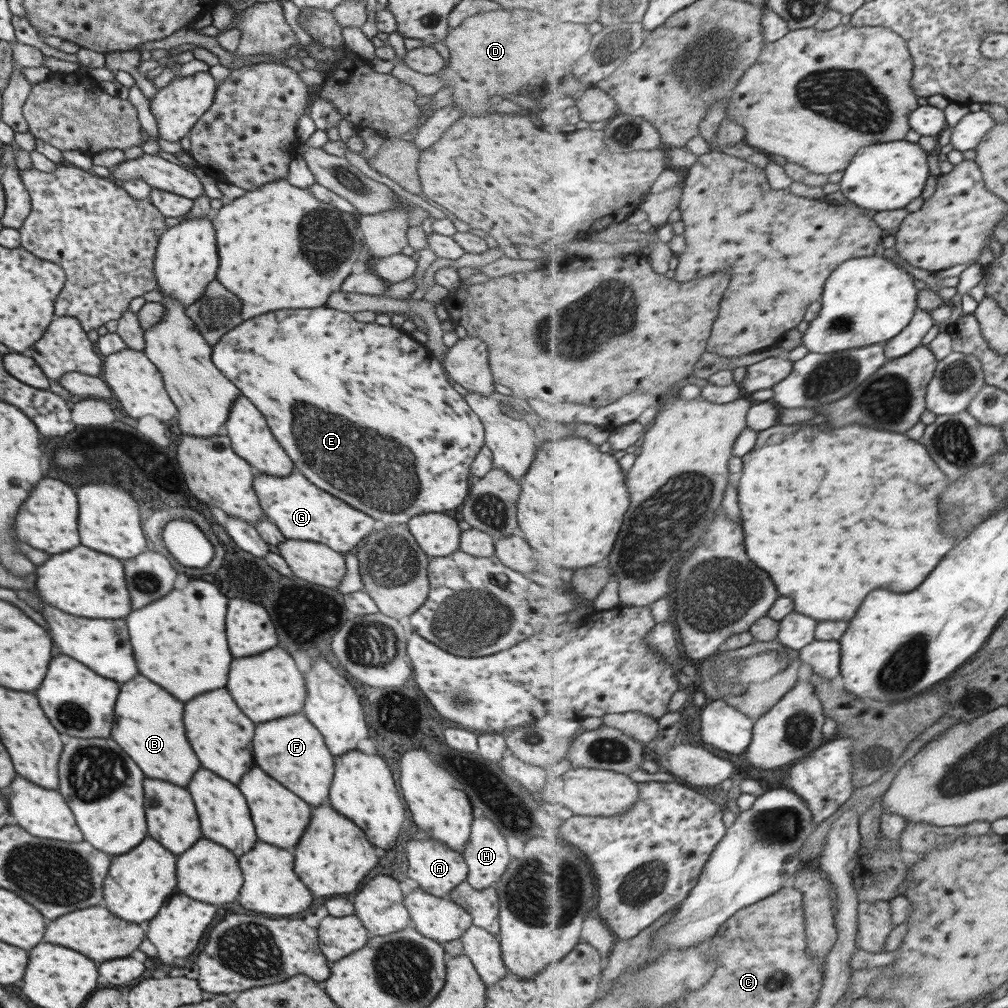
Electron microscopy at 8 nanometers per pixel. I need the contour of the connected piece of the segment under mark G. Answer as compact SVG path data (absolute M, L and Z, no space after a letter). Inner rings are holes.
M295 469L287 476L280 477L259 473L253 477L252 489L264 517L279 529L285 539L316 542L335 552L345 553L371 533L373 528L379 528L373 517L317 488Z

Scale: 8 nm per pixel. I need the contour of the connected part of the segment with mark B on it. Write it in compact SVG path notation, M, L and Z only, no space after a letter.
M134 676L119 685L111 740L121 746L147 778L169 780L171 784L185 788L193 772L199 768L199 762L183 734L183 704L143 676Z

